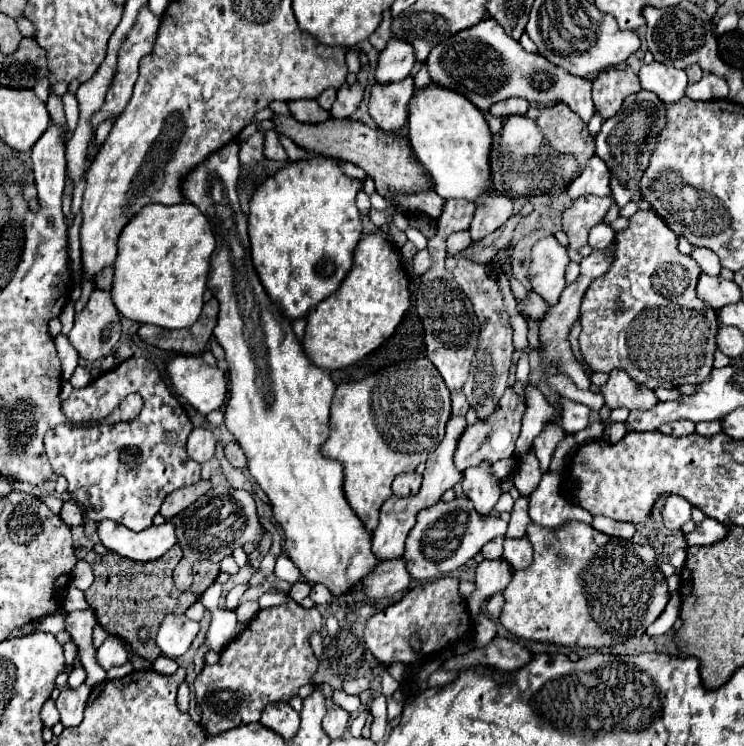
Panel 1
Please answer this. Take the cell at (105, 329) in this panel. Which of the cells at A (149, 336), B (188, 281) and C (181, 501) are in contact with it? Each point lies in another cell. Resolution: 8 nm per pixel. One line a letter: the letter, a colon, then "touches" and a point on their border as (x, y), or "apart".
A: apart
B: touches (114, 304)
C: apart

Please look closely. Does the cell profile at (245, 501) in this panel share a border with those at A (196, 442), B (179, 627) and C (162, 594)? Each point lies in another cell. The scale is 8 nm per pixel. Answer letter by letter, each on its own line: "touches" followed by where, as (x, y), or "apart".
A: apart
B: apart
C: touches (207, 560)

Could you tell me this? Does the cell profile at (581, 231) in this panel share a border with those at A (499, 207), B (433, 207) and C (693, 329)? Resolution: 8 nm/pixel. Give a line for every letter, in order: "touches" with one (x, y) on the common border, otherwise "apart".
A: apart
B: apart
C: apart

